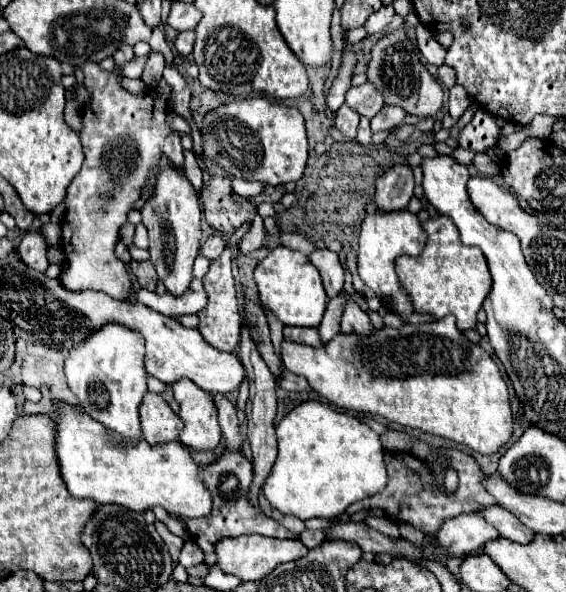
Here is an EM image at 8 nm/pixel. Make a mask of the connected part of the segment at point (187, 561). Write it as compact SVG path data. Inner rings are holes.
M187 539L187 543L181 549L179 561L175 565L181 565L181 567L189 569L189 567L199 565L199 563L203 563L203 551L193 543L193 539Z

